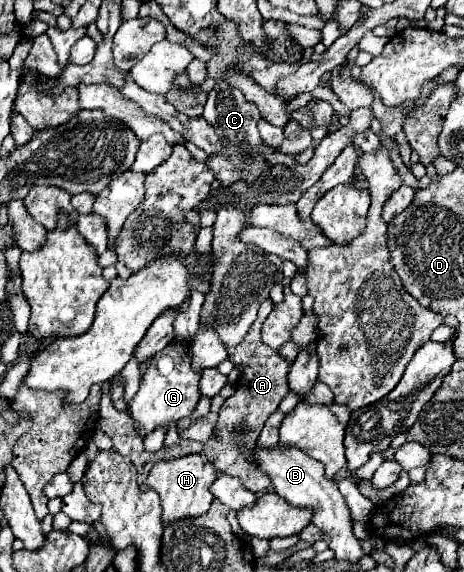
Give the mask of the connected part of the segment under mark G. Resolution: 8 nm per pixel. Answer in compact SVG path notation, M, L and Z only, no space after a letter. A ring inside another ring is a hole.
M170 344L150 360L148 372L140 380L140 390L130 402L130 416L138 426L138 434L144 438L144 448L148 452L158 451L163 447L164 439L170 424L178 424L194 412L198 396L198 376L190 368L190 348L182 344ZM164 426L164 427L158 427ZM150 432L152 432L150 434Z

